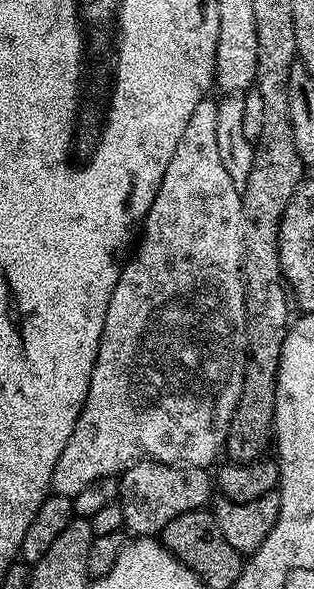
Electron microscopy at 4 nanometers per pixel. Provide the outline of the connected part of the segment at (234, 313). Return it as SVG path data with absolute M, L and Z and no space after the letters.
M204 99L197 103L197 107L193 107L193 115L189 115L189 123L185 123L185 132L181 134L181 140L177 143L177 151L173 151L173 159L169 159L169 167L165 167L165 179L149 207L147 216L141 222L141 236L129 260L123 266L121 275L117 279L117 287L113 287L113 295L105 311L105 327L101 335L87 398L81 415L73 427L73 435L69 435L69 443L65 443L65 451L61 451L61 459L57 459L57 467L53 467L51 489L58 496L73 499L77 491L85 491L89 483L102 477L122 474L124 469L144 459L180 467L211 467L220 460L218 457L221 457L227 443L227 432L229 423L233 419L233 411L237 411L237 403L241 399L243 368L247 362L244 284L243 199L240 189L233 187L233 179L229 179L225 167L221 167L221 151L217 151L217 104L214 100Z

